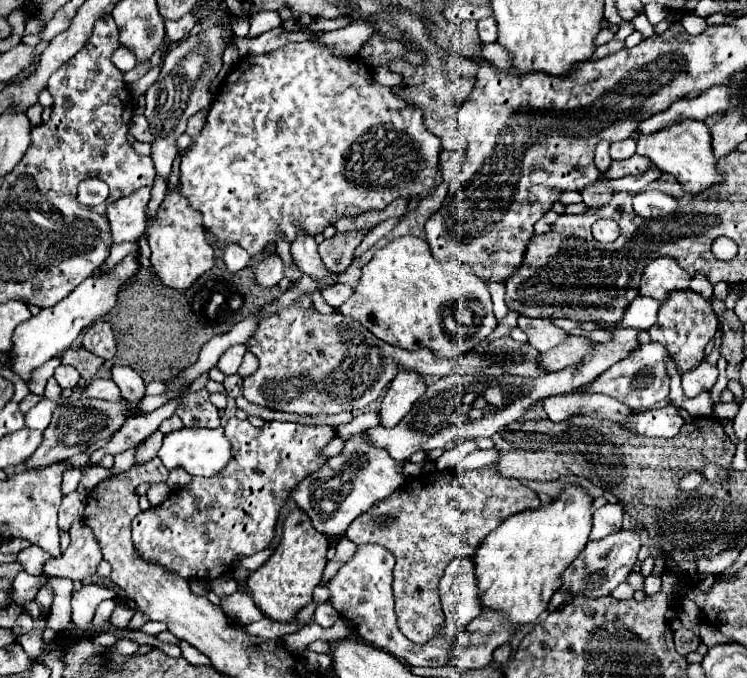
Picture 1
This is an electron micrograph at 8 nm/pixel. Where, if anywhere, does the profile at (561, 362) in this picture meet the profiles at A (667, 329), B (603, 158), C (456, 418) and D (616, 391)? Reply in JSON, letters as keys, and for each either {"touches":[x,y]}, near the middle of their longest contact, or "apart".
{"A":"apart","B":"apart","C":{"touches":[574,363]},"D":"apart"}

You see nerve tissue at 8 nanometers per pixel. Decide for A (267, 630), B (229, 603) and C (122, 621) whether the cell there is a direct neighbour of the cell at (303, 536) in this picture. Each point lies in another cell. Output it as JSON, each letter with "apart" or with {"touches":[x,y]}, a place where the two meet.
{"A":{"touches":[277,620]},"B":{"touches":[256,605]},"C":"apart"}

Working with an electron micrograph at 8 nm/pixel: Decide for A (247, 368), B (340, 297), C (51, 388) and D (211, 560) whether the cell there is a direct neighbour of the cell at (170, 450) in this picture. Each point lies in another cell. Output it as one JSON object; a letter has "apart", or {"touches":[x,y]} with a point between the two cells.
{"A":"apart","B":"apart","C":"apart","D":{"touches":[229,458]}}

